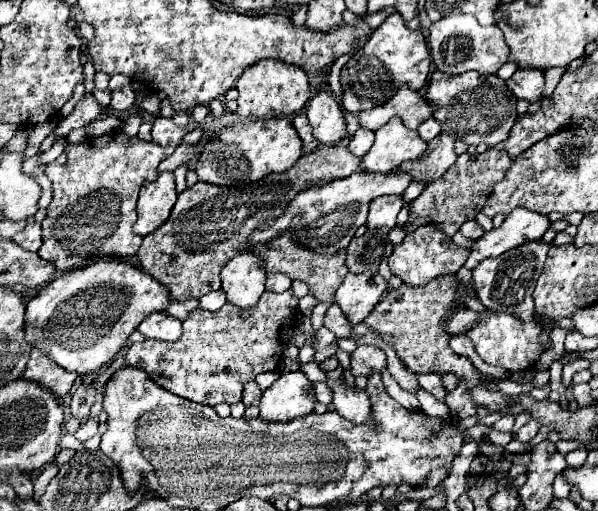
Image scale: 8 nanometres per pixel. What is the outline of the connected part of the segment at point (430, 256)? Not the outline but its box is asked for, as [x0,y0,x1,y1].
[388,224,468,286]

